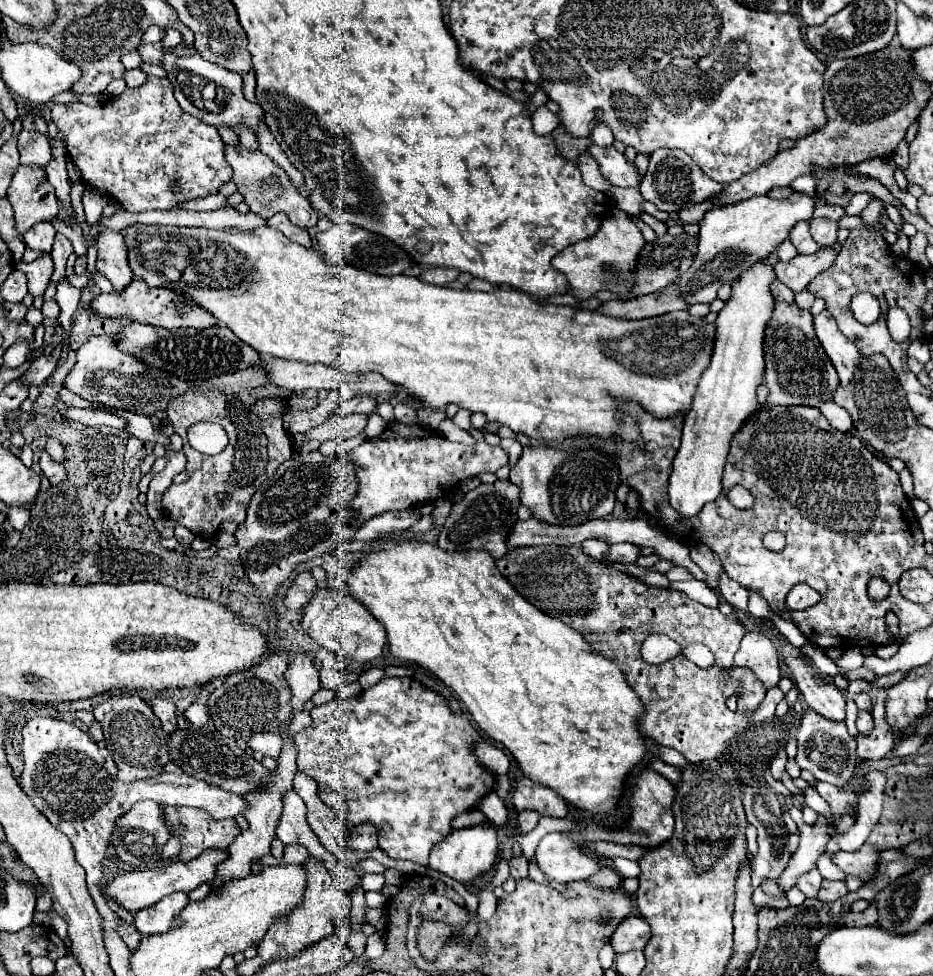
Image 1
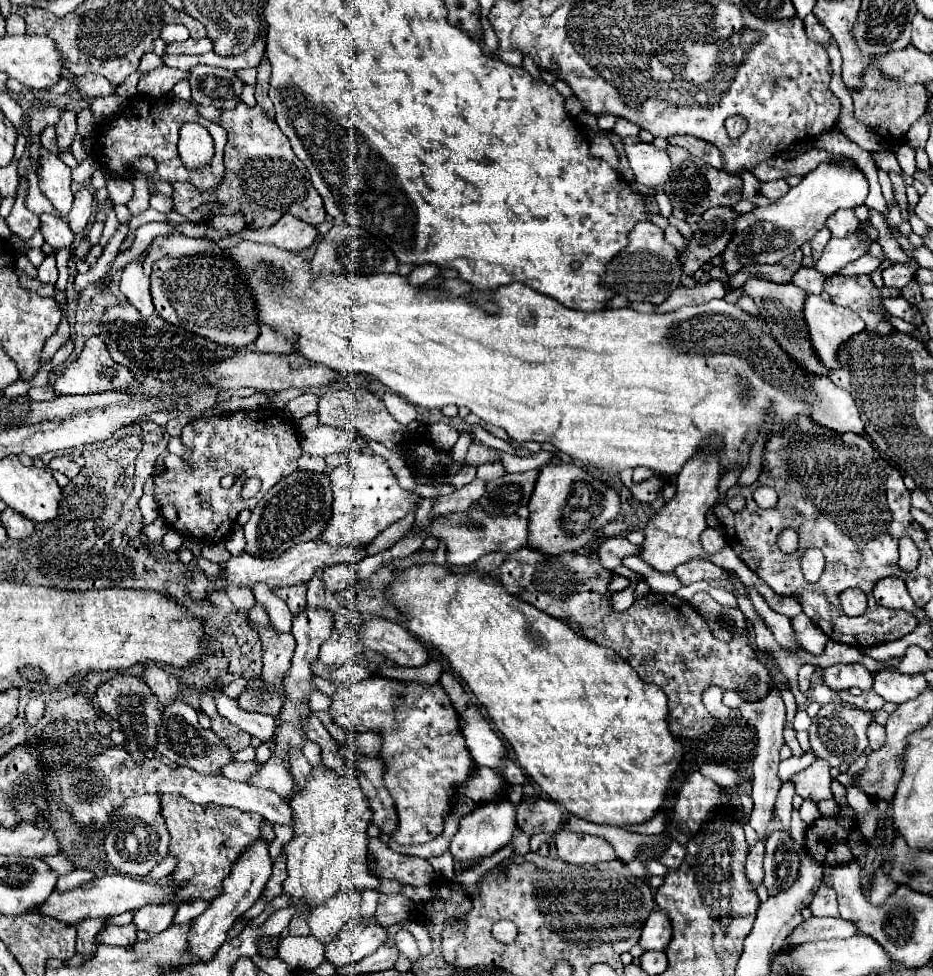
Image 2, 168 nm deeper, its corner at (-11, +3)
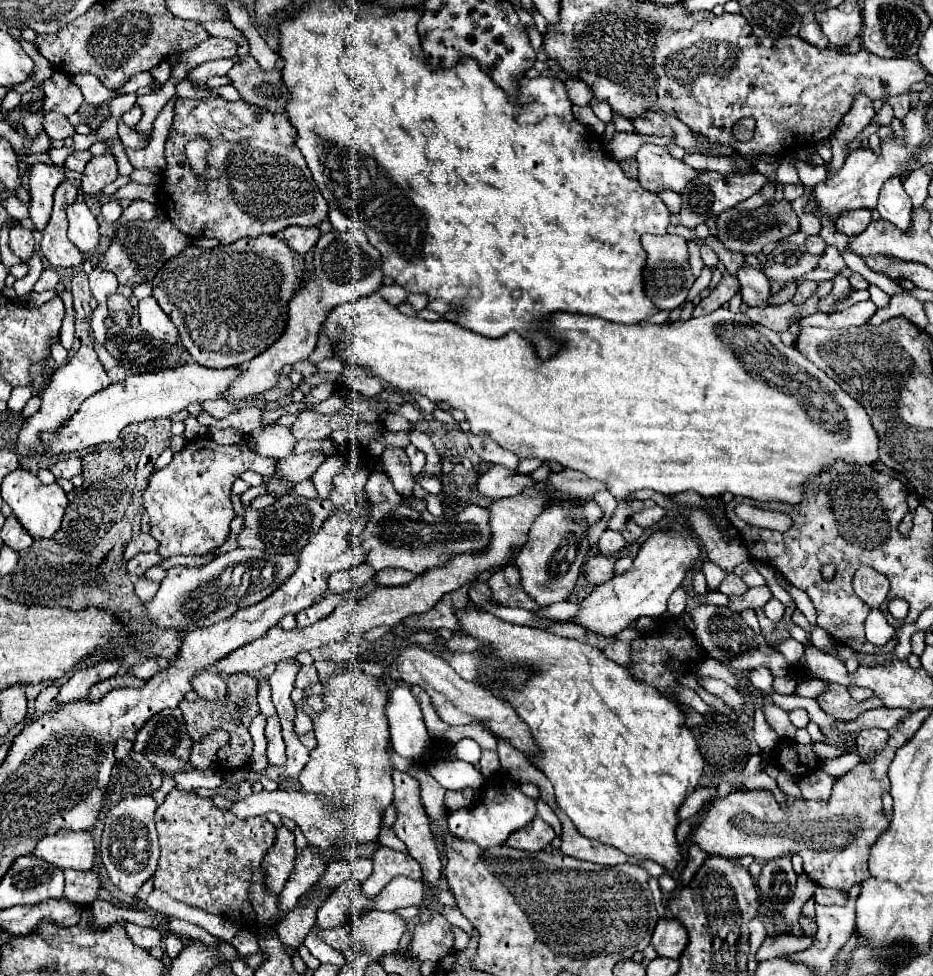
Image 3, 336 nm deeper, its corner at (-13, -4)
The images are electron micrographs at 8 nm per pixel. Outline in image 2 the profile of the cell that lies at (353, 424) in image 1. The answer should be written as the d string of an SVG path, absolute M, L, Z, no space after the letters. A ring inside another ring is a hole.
M319 425L311 431L305 431L299 439L303 455L313 455L313 457L327 457L331 453L341 453L349 449L351 435L345 431L335 431L335 427Z

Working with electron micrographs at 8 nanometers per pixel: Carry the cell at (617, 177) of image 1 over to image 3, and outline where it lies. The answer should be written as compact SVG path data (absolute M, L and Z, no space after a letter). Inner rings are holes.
M643 144L637 150L635 160L639 166L637 180L649 192L661 192L661 190L681 192L685 184L697 176L693 168L685 166L681 160L675 160L663 146Z

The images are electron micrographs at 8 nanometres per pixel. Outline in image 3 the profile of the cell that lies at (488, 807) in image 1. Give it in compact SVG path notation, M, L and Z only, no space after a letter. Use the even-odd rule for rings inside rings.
M451 760L451 762L431 762L427 764L429 774L447 790L481 790L485 776L481 770L469 762L463 760Z

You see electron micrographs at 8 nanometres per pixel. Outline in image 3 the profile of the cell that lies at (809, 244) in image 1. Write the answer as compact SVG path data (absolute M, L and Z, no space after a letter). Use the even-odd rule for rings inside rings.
M827 246L825 252L821 254L819 258L819 268L825 268L829 272L839 272L841 268L845 268L845 262L843 262L843 256L839 254L839 250L835 246Z

